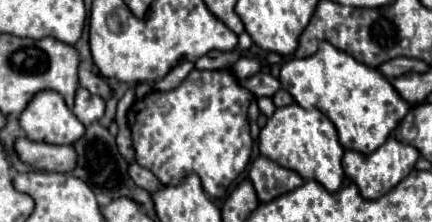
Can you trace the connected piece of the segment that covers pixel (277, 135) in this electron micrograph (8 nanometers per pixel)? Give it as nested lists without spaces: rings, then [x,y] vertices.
[[[297,102],[277,108],[259,132],[259,150],[263,156],[271,158],[279,166],[295,170],[305,180],[317,180],[329,192],[339,190],[343,184],[341,158],[345,150],[339,144],[333,122],[315,108],[305,110]]]

